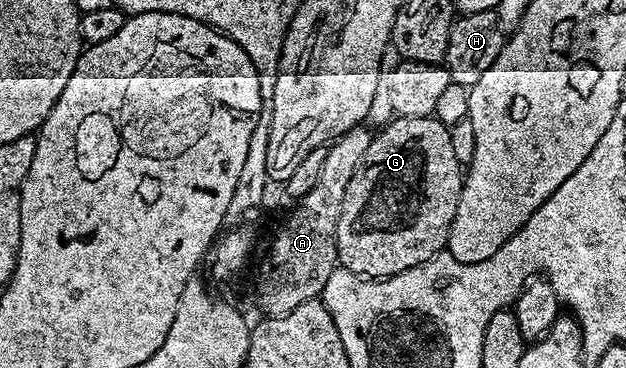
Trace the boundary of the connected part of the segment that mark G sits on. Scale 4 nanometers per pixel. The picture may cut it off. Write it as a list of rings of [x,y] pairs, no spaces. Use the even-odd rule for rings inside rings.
[[[435,115],[396,116],[380,136],[373,137],[366,163],[348,184],[342,218],[338,218],[336,255],[347,271],[365,278],[397,276],[399,272],[419,269],[421,264],[445,251],[466,175],[465,165],[460,165],[460,156],[452,141],[452,132],[453,129]]]

